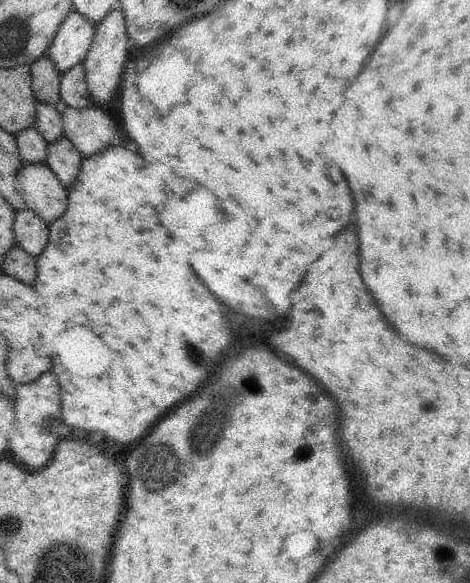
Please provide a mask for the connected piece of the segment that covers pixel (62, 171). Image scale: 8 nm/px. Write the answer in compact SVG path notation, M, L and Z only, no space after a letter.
M65 135L58 140L48 143L48 158L46 164L56 174L56 178L65 189L70 188L76 182L82 166L83 154L68 140Z

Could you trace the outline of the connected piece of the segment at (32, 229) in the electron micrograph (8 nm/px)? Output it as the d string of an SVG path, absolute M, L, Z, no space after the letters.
M21 209L14 218L16 245L36 258L48 242L48 223L30 209Z

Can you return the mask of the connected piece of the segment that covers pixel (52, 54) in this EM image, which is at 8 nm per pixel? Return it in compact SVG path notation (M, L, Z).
M72 10L60 24L47 50L50 60L56 64L56 70L64 74L78 62L83 62L92 44L94 33L95 25L84 14Z

